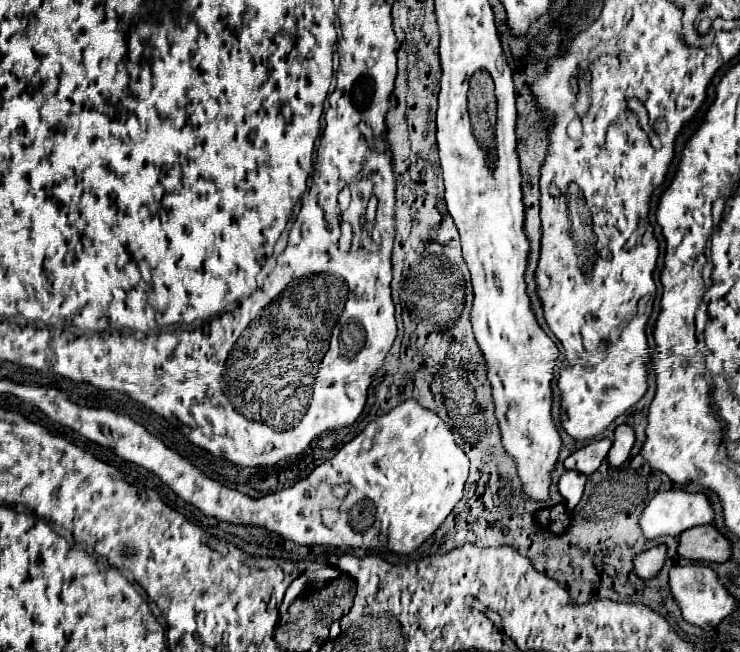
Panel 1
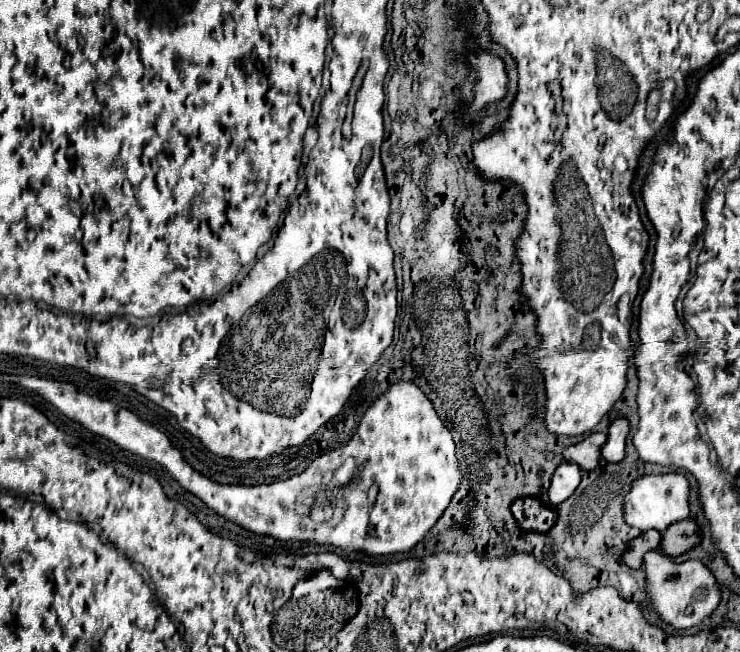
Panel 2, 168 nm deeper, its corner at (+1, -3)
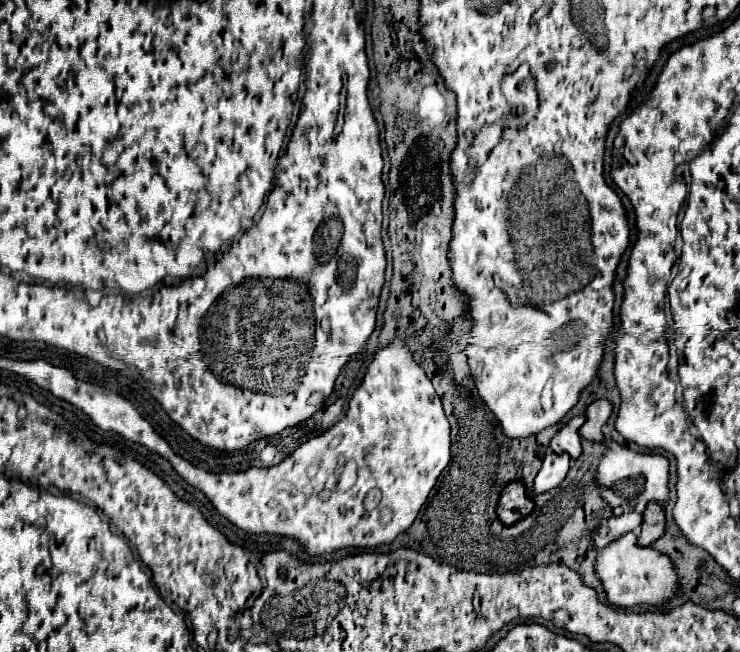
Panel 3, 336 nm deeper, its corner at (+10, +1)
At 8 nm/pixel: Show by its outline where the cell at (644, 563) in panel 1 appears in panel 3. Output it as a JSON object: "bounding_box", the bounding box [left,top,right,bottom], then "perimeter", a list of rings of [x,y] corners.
{"bounding_box":[592,510,642,548],"perimeter":[[[630,510],[620,516],[604,518],[604,522],[598,524],[598,530],[596,528],[592,530],[592,542],[596,548],[604,548],[618,536],[636,530],[640,526],[640,522],[642,522],[642,518],[640,518],[640,512],[636,512],[636,510]]]}

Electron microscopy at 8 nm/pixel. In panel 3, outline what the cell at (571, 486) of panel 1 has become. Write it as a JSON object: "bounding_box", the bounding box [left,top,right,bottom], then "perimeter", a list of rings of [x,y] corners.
{"bounding_box":[534,450,570,494],"perimeter":[[[548,450],[548,454],[544,456],[544,462],[542,462],[542,468],[534,478],[534,492],[542,494],[542,492],[548,492],[554,486],[558,486],[564,480],[568,468],[570,468],[568,454],[554,454],[552,450]]]}

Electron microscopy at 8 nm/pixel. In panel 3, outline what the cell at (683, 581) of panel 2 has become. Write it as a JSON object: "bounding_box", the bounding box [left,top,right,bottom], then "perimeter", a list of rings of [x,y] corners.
{"bounding_box":[594,532,678,608],"perimeter":[[[628,532],[616,538],[612,546],[606,546],[604,550],[600,550],[594,562],[596,576],[602,582],[608,600],[616,606],[622,606],[622,608],[632,608],[638,604],[662,606],[670,596],[678,592],[678,576],[668,556],[652,548],[638,546],[636,538],[638,538],[636,532]]]}

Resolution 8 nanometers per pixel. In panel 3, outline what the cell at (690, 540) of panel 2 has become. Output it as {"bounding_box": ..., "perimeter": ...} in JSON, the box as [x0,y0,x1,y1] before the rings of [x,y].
{"bounding_box":[638,502,666,546],"perimeter":[[[648,502],[648,506],[642,512],[644,522],[640,524],[640,536],[638,536],[638,544],[640,546],[650,546],[654,540],[658,540],[664,534],[664,526],[666,526],[666,518],[664,518],[664,510],[658,502]]]}

